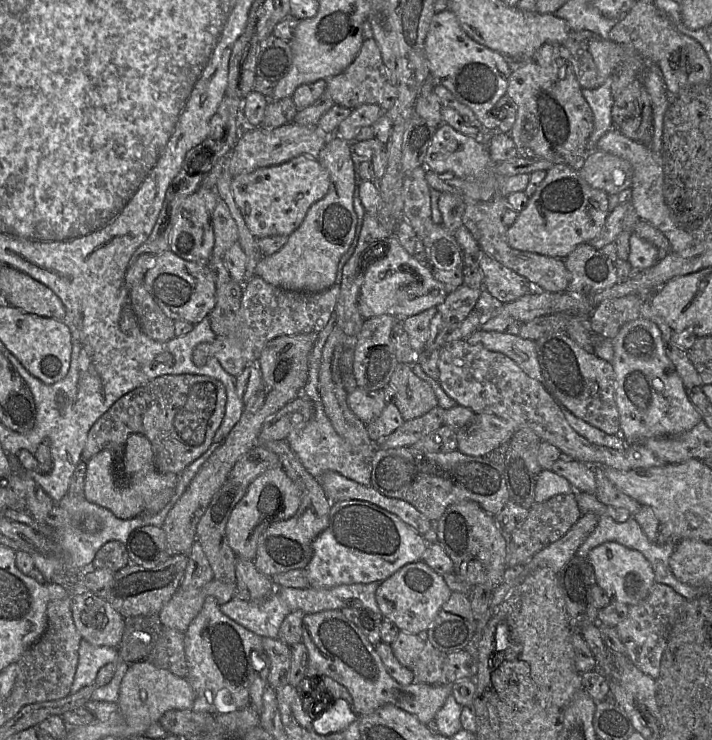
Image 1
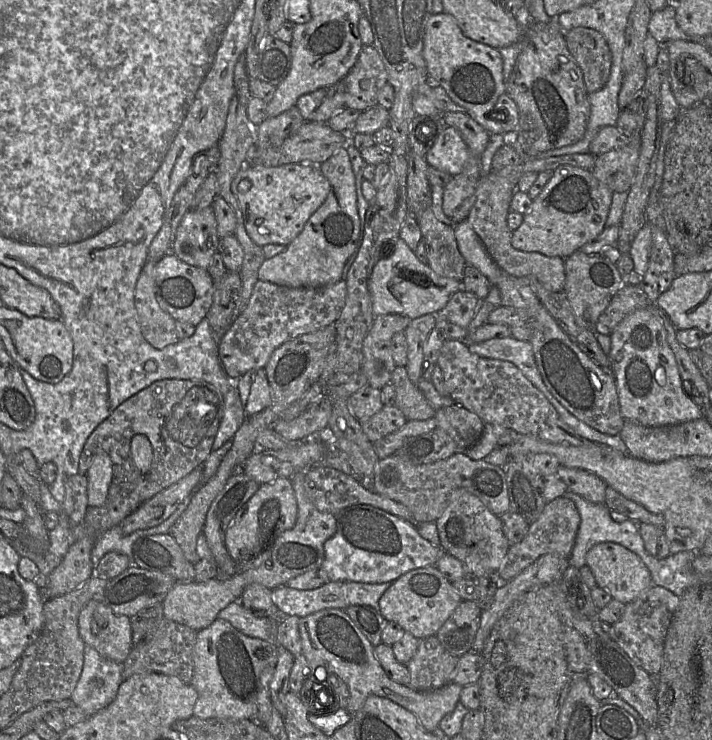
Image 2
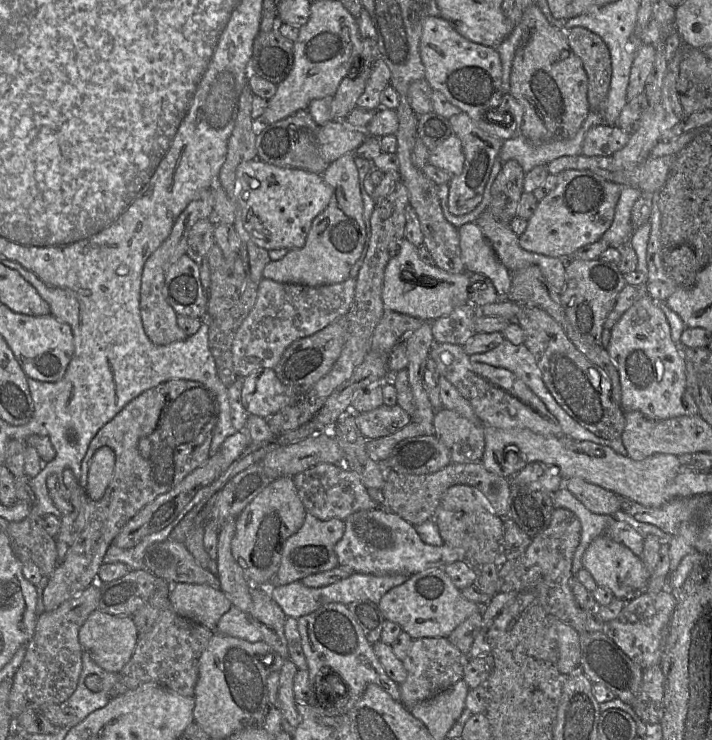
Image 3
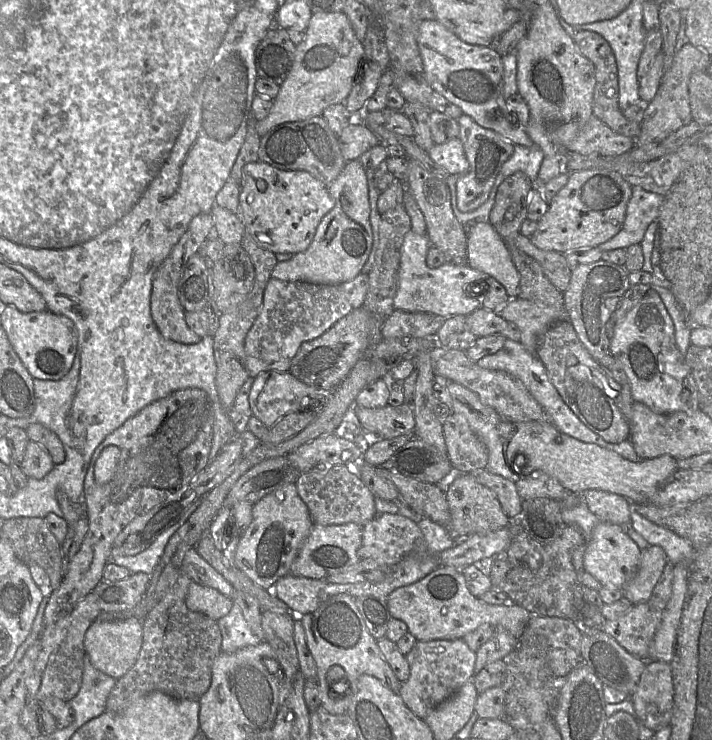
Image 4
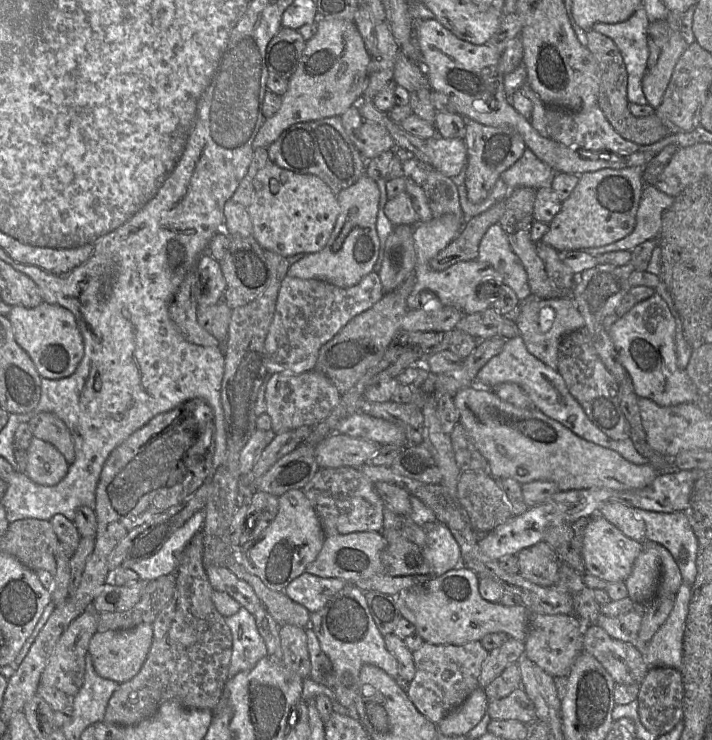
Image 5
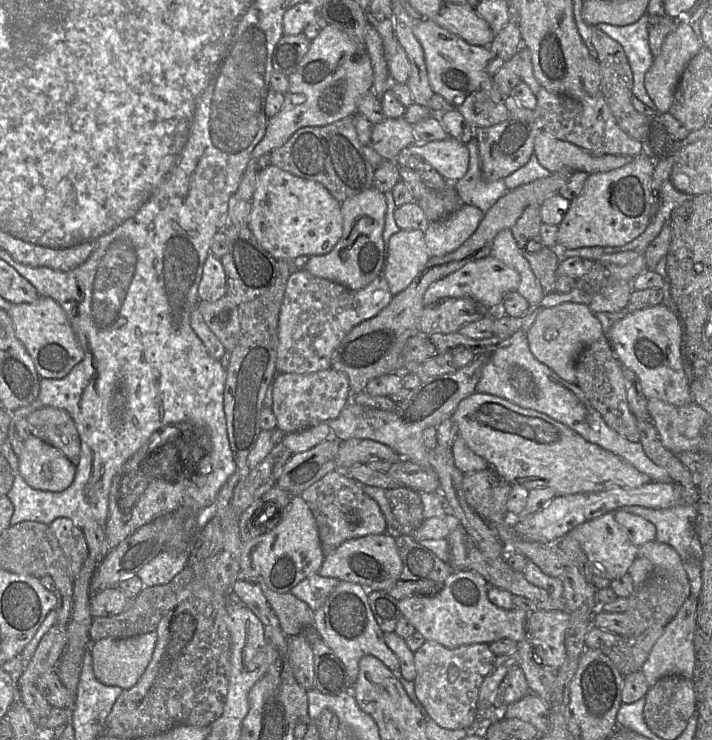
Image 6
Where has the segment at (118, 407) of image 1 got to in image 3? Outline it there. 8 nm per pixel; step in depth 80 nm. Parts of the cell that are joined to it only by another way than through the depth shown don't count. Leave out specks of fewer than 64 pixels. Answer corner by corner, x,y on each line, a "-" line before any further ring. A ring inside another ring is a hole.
169,380
142,392
100,428
91,440
81,462
79,484
86,489
90,460
94,453
104,446
108,446
114,451
114,474
100,500
93,501
88,497
88,519
84,529
67,550
63,562
48,577
48,583
43,593
45,611
57,609
63,602
75,597
88,586
97,582
97,574
100,566
104,563
105,553
123,526
143,507
154,501
159,495
172,490
188,474
202,466
210,458
210,445
218,415
217,397
207,386
191,380
-
143,437
151,442
151,453
148,458
142,457
138,450
138,441

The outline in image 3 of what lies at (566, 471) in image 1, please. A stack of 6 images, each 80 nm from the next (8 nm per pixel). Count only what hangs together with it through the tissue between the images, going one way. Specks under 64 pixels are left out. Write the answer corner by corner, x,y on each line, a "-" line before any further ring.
573,477
563,479
563,487
592,513
614,515
620,511
620,497
600,486

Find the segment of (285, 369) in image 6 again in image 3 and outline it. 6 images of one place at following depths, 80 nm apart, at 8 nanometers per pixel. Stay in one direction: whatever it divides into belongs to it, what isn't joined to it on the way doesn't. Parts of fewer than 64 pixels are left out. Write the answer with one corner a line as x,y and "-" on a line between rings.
263,278
255,305
233,339
232,361
237,378
245,378
263,369
273,369
294,341
309,337
345,316
354,300
355,286
355,278
321,286
279,283

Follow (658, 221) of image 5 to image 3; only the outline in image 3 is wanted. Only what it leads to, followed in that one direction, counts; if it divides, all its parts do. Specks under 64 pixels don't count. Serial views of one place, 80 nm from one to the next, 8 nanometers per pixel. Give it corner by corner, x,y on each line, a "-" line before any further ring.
624,186
622,188
616,204
613,222
601,238
609,246
620,247
629,243
634,232
631,225
631,210
641,194
642,191
631,186

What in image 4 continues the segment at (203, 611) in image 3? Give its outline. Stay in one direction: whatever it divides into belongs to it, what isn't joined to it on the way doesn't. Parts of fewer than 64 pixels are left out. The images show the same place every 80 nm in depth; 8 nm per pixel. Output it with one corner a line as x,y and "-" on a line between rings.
193,582
189,586
186,605
189,610
202,613
218,621
231,611
234,603
231,598
218,590

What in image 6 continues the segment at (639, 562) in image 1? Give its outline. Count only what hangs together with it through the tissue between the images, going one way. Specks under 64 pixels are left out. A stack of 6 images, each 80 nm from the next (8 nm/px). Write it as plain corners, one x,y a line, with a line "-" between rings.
608,512
598,518
584,522
570,530
567,535
580,544
594,576
611,581
621,578
628,573
637,558
638,547
630,541
625,531
617,524
614,512

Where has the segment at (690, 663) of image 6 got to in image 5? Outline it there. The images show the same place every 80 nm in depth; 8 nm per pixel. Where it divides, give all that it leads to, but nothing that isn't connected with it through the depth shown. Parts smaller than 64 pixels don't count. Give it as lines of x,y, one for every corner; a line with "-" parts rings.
683,583
674,599
674,606
665,623
641,651
648,669
671,667
679,669
683,657
683,639
691,598
691,587

